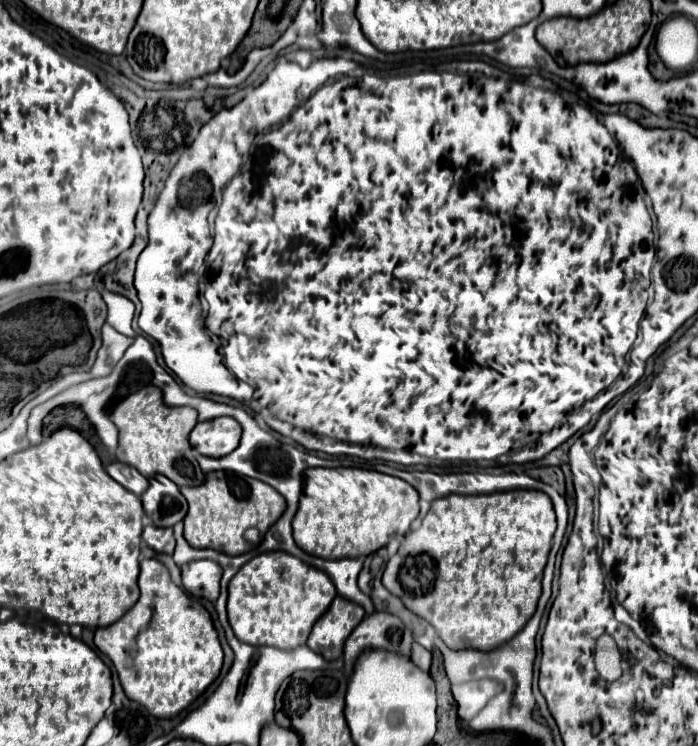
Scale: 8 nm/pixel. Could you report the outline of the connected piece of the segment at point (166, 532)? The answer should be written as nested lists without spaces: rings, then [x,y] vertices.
[[[146,526],[144,532],[142,532],[142,538],[156,552],[164,552],[164,554],[172,554],[174,552],[174,534],[172,534],[172,528]]]

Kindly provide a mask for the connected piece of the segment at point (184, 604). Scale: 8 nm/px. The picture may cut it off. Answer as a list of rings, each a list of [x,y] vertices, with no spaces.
[[[144,558],[138,586],[142,594],[134,608],[112,626],[98,628],[94,644],[112,660],[130,700],[138,700],[152,716],[172,718],[218,678],[222,646],[210,612],[170,580],[162,562]]]

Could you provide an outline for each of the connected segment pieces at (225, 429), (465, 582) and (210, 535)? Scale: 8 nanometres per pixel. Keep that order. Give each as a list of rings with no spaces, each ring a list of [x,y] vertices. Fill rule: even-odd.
[[[234,418],[198,422],[190,432],[190,444],[204,456],[222,458],[238,448],[242,426]]]
[[[540,490],[436,498],[416,532],[408,532],[398,552],[386,562],[382,584],[398,596],[410,612],[430,622],[448,648],[474,648],[488,652],[510,640],[536,612],[542,594],[542,572],[554,530],[556,516],[552,500]]]
[[[210,472],[202,486],[184,486],[180,492],[188,500],[188,514],[184,518],[184,538],[188,544],[194,548],[220,550],[230,556],[238,556],[254,548],[254,544],[244,538],[248,528],[256,528],[260,536],[264,536],[286,510],[284,498],[272,486],[232,472]]]

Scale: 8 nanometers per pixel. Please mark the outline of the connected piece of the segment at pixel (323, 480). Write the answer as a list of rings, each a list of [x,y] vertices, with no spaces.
[[[308,468],[300,508],[292,520],[296,544],[318,558],[374,554],[390,538],[408,532],[418,516],[418,492],[404,480],[364,468]]]

